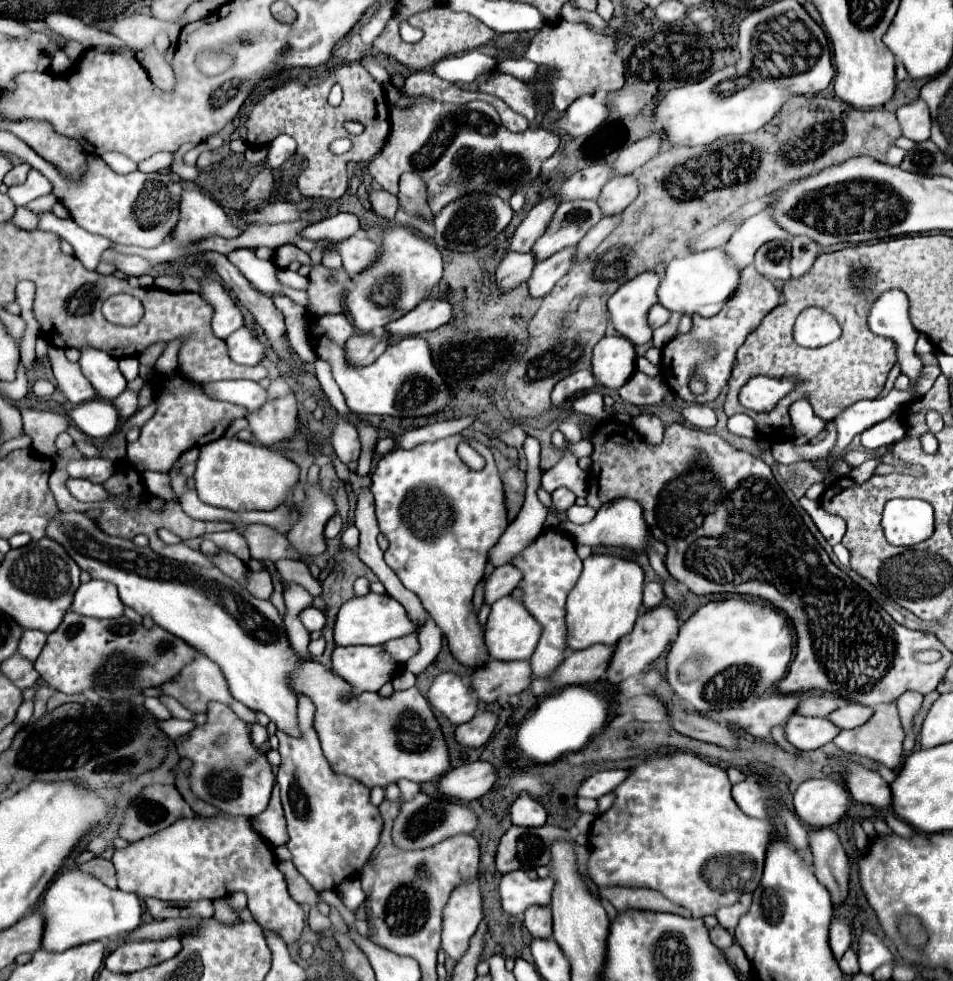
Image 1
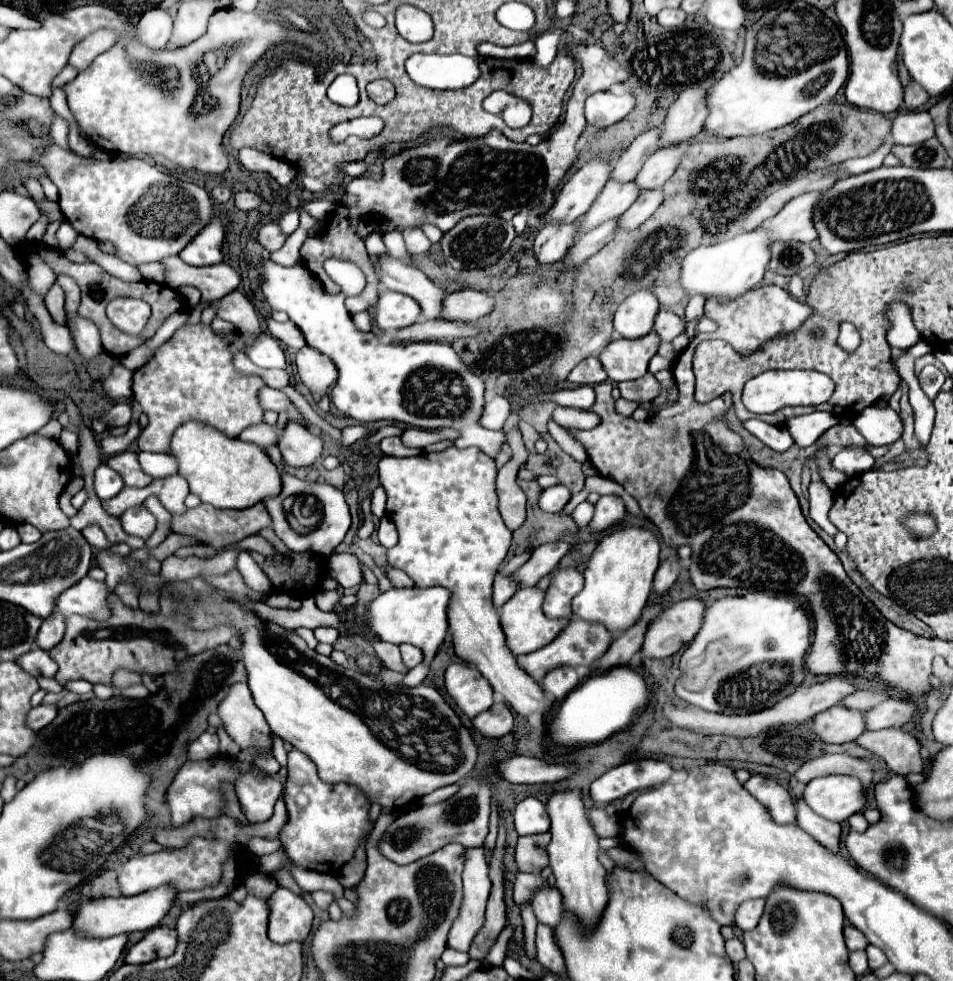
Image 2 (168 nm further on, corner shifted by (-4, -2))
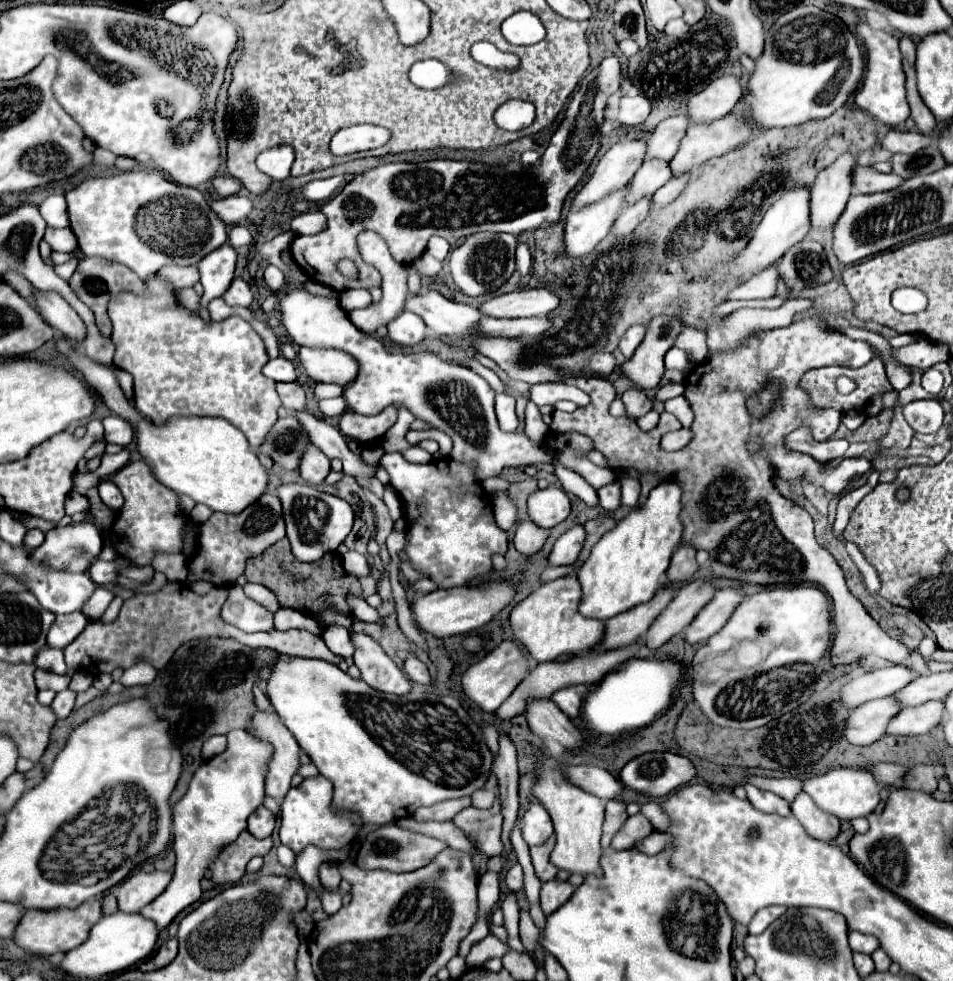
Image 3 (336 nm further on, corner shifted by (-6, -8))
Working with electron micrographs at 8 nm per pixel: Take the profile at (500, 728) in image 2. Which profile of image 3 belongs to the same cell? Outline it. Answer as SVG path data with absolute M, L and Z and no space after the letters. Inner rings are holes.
M638 640L634 642L634 646L626 646L626 648L614 648L614 652L588 652L582 656L576 656L574 660L566 660L566 664L558 664L558 662L544 662L538 664L528 676L526 680L512 692L512 696L496 710L496 716L502 720L508 720L512 716L524 714L524 710L528 708L528 704L532 700L544 700L544 698L552 698L554 692L570 686L570 684L598 684L608 672L612 672L614 668L618 668L620 664L624 664L626 660L634 658L638 654Z

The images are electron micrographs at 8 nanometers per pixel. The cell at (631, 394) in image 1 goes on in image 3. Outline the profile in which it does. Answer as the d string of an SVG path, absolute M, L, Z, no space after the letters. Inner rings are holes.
M640 388L626 390L622 394L622 402L624 402L624 408L626 408L626 416L632 418L632 420L638 420L638 418L642 418L644 414L648 414L652 410L650 396Z

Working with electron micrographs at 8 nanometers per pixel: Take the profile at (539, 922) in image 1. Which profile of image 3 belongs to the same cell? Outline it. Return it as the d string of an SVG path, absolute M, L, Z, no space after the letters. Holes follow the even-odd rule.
M562 880L544 882L540 892L540 906L544 914L550 914L556 908L560 908L564 902L568 902L572 894L574 894L574 886L570 882L562 882Z

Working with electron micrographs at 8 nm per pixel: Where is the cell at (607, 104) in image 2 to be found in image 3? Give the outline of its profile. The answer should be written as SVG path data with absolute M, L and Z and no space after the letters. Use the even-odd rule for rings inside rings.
M624 96L620 100L620 112L618 122L626 126L638 126L650 116L650 102L646 96Z

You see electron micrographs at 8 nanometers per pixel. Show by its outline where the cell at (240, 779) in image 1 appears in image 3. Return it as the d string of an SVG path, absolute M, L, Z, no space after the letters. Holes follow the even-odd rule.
M260 806L248 820L248 832L256 838L268 838L274 832L274 826L276 826L274 814L264 806Z

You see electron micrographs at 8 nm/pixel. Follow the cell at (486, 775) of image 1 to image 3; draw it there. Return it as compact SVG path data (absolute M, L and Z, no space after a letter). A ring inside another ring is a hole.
M568 766L566 774L570 776L570 782L602 800L612 800L620 796L626 788L618 778L614 778L608 770L600 766Z

